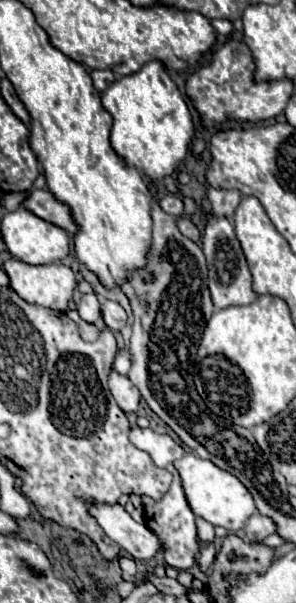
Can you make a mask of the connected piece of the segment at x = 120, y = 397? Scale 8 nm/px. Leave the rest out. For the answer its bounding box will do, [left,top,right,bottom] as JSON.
[108,371,140,413]

